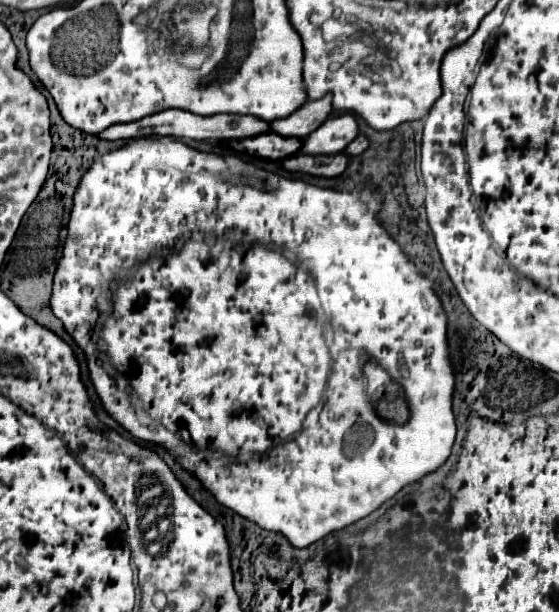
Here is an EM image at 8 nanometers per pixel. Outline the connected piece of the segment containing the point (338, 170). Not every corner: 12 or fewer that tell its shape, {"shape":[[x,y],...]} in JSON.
{"shape":[[344,152],[330,156],[292,154],[282,160],[288,172],[340,176],[348,164]]}

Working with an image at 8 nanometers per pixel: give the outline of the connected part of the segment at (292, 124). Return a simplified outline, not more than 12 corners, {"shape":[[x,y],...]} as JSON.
{"shape":[[330,100],[304,102],[270,132],[304,138],[326,120]]}

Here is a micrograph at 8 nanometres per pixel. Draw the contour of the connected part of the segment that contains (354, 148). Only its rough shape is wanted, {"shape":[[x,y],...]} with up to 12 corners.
{"shape":[[360,134],[344,148],[348,156],[358,156],[368,148]]}

